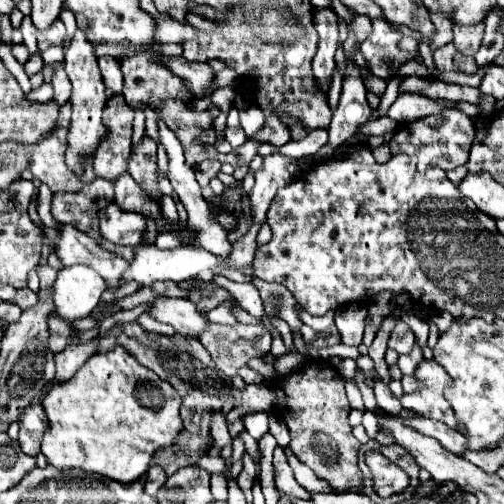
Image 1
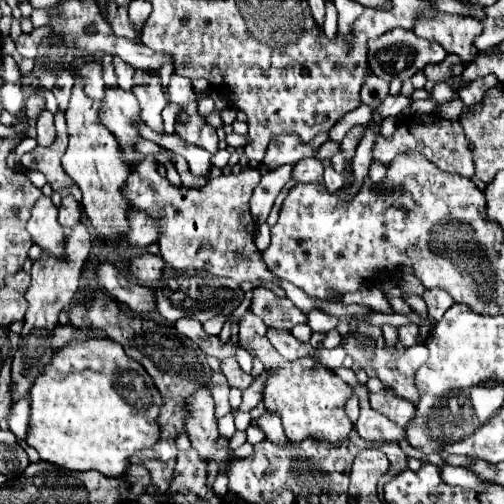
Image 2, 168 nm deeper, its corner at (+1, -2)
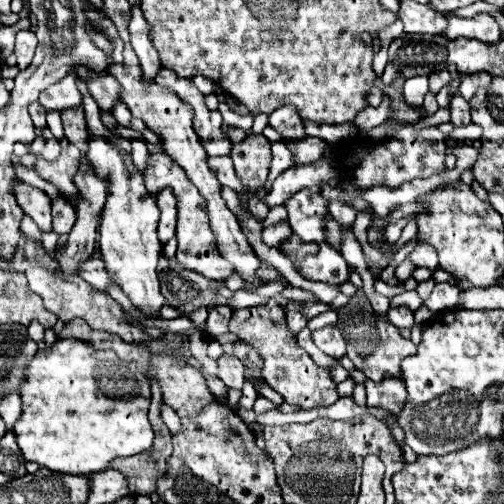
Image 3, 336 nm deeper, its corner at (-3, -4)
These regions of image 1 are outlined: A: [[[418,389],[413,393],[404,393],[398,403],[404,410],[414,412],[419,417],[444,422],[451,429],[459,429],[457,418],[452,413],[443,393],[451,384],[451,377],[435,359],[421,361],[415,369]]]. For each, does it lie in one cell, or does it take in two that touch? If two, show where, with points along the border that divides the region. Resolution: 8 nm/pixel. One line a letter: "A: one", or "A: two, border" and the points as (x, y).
A: one

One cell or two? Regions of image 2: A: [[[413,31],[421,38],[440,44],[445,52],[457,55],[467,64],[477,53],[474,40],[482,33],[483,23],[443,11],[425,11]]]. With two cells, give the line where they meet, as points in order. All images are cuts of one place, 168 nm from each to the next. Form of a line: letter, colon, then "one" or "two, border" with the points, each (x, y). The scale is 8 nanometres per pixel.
A: one

